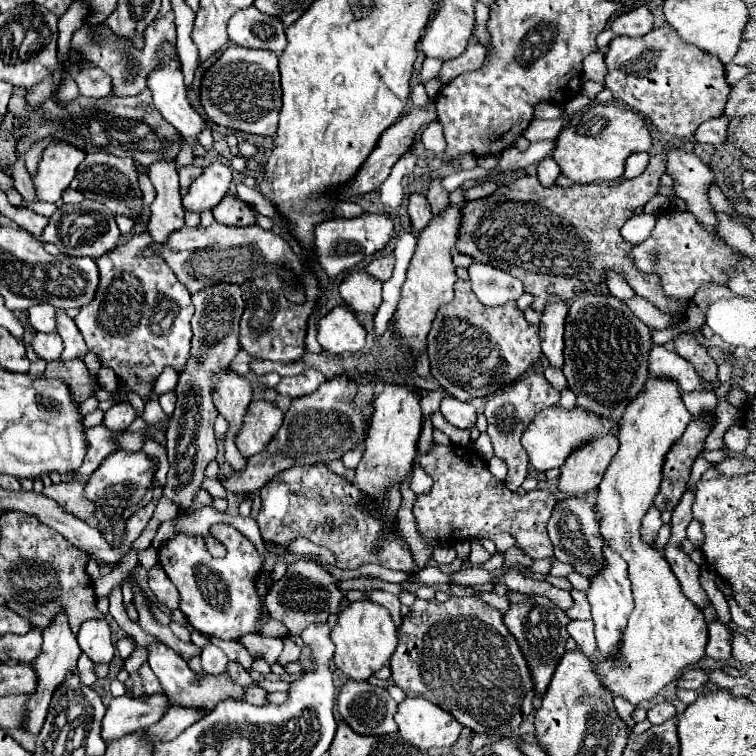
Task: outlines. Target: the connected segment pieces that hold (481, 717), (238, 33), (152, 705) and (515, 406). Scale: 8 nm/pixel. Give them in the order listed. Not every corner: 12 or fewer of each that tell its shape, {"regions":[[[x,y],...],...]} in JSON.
{"regions":[[[416,600],[394,684],[512,734],[534,682],[502,614]],[[252,6],[230,18],[228,36],[238,46],[286,46],[284,24]],[[160,692],[118,696],[102,720],[104,742],[156,724],[168,710]],[[532,370],[490,394],[484,414],[494,454],[508,466],[506,488],[528,476],[520,444],[540,410],[560,400]]]}

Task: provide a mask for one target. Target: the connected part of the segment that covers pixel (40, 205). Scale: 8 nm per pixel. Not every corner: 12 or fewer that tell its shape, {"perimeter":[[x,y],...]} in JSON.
{"perimeter":[[23,201],[40,215],[50,218],[57,211],[55,204],[42,201],[30,203]]}

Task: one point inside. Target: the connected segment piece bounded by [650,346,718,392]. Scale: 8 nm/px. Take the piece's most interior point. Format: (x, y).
(663, 362)

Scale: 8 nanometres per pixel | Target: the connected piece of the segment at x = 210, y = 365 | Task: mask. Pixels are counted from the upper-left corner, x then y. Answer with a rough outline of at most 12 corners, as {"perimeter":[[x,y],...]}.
{"perimeter":[[236,284],[192,294],[192,356],[166,432],[186,512],[216,458],[212,372],[240,352]]}

